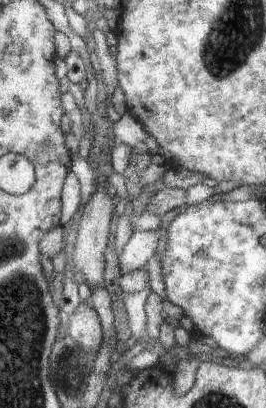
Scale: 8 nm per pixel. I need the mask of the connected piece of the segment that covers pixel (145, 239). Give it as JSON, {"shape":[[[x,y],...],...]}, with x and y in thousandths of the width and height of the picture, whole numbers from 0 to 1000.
{"shape":[[[613,561],[602,566],[530,566],[500,576],[451,630],[462,674],[492,669],[492,664],[549,659],[560,640],[598,615],[598,583],[609,569]]]}

